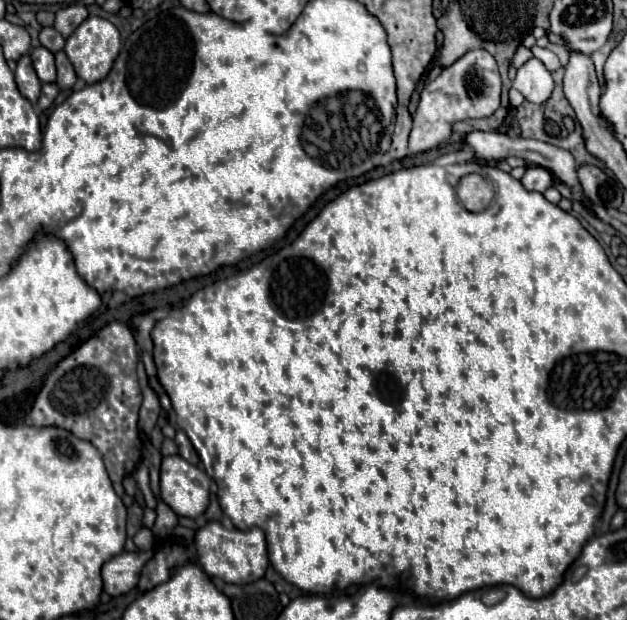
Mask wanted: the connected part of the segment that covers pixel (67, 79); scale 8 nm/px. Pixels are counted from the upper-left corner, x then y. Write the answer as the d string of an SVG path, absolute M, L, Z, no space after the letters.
M63 51L55 53L55 63L57 63L57 87L59 89L71 89L77 81L77 75L73 71L71 61Z

